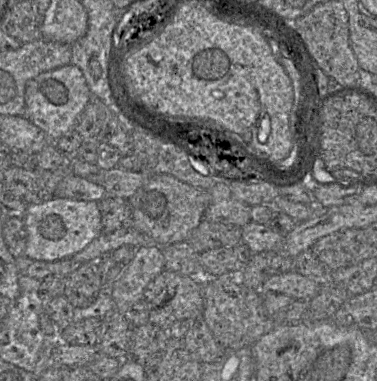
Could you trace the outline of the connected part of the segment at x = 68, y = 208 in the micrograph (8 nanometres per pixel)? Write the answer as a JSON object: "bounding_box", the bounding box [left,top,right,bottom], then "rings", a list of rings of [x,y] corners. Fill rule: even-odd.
{"bounding_box":[23,197,101,261],"rings":[[[53,197],[42,203],[28,204],[23,219],[27,232],[24,255],[38,261],[71,258],[101,233],[99,201]]]}

